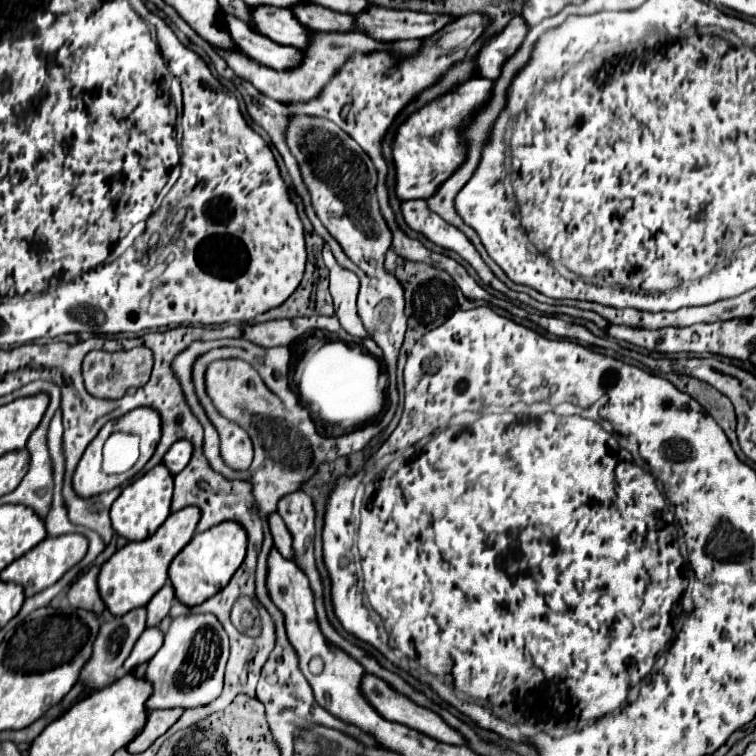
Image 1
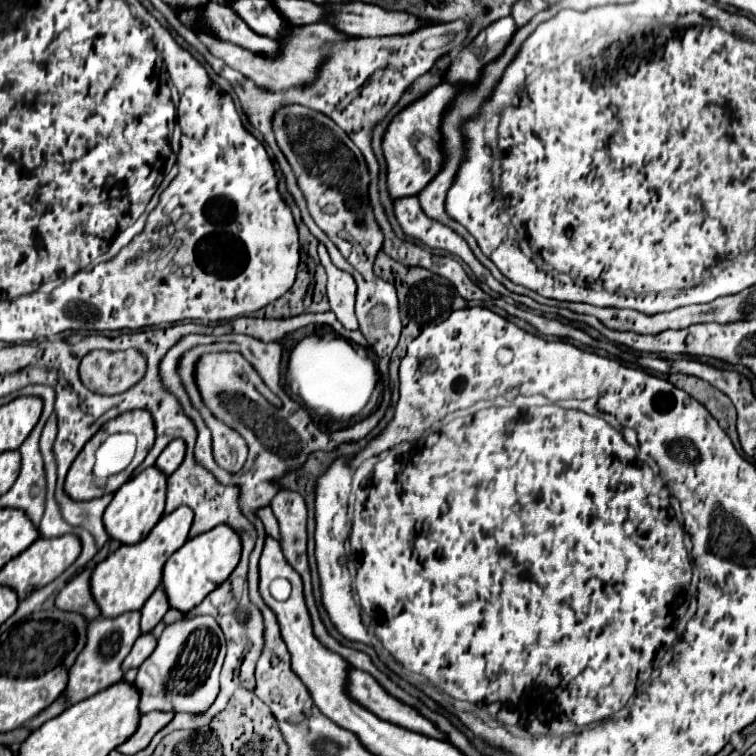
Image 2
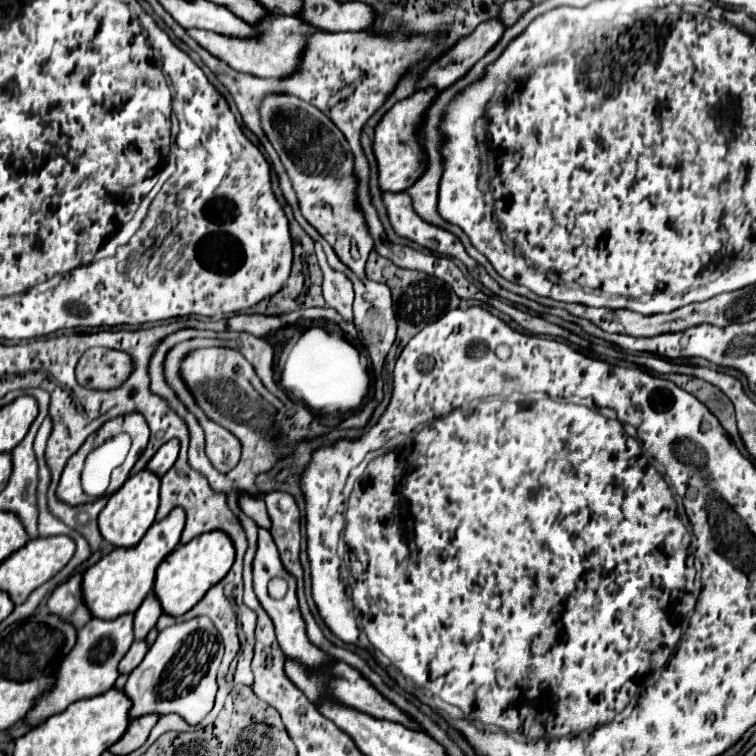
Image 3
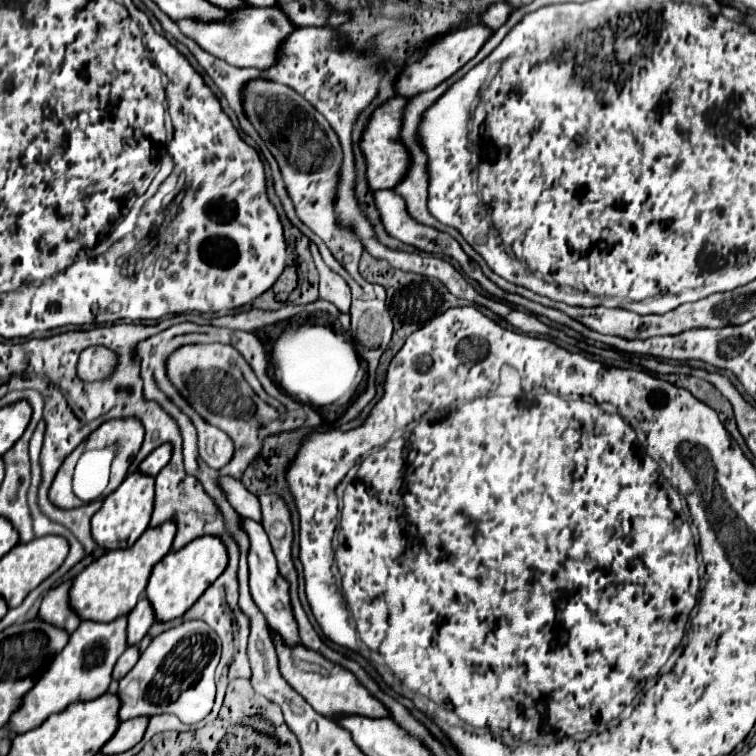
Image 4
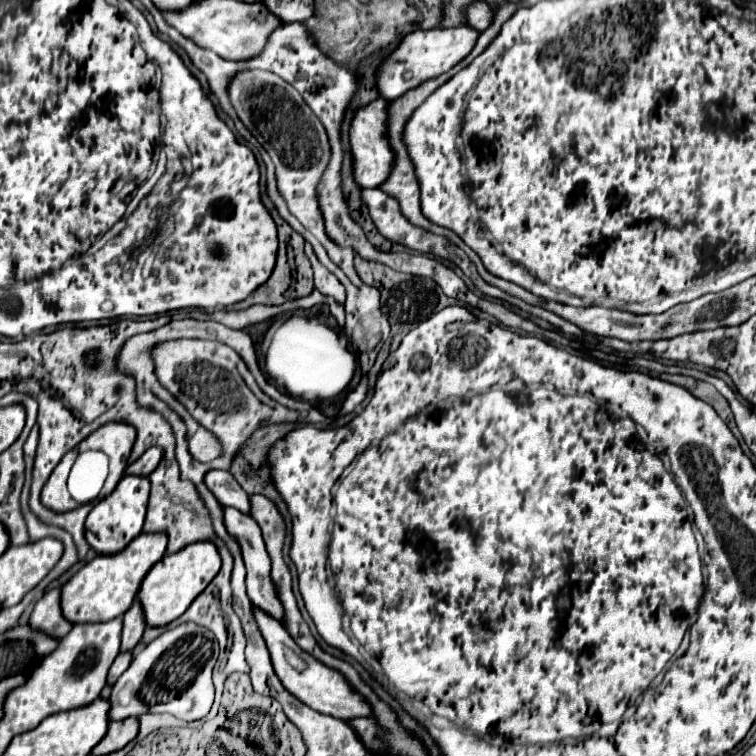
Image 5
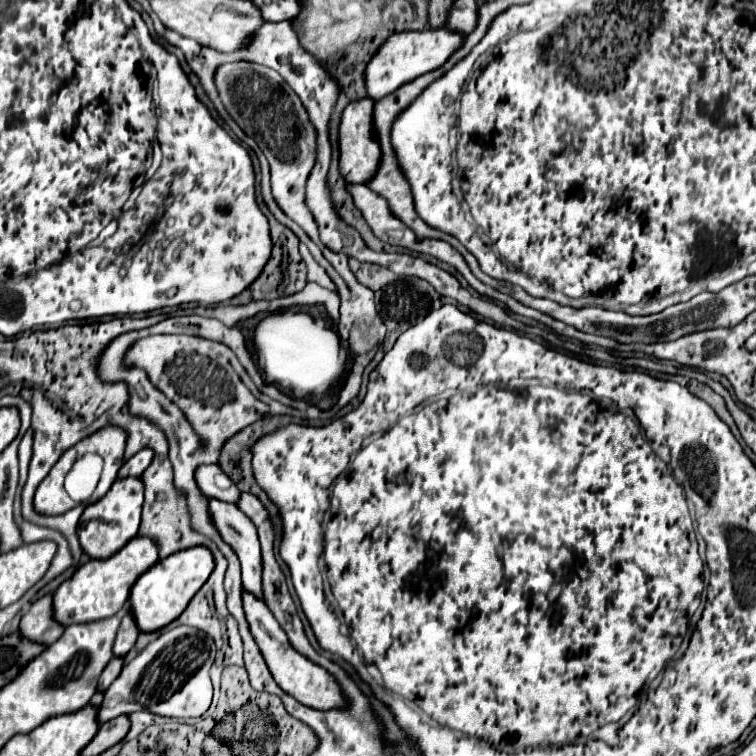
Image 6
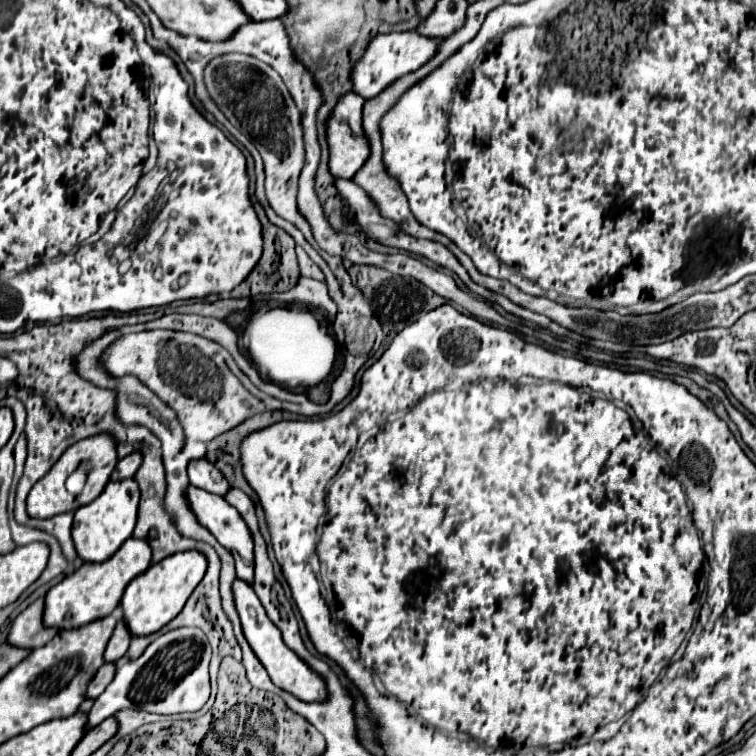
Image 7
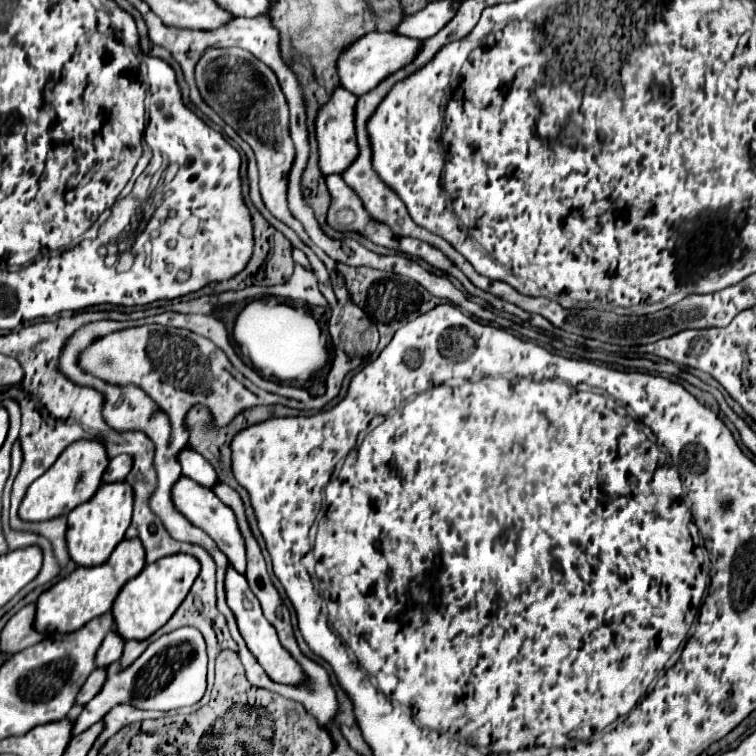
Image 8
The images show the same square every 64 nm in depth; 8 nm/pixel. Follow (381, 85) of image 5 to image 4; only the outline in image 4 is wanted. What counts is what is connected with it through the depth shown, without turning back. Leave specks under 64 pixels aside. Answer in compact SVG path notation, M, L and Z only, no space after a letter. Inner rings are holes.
M472 24L472 26L466 26L466 28L440 36L438 40L434 40L434 44L426 50L426 54L418 62L406 66L406 70L402 72L402 76L398 80L398 94L416 96L420 92L440 86L444 80L448 80L452 74L456 74L464 64L468 64L478 54L478 50L486 44L486 40L488 40L488 36L492 36L492 32L494 30L484 24Z

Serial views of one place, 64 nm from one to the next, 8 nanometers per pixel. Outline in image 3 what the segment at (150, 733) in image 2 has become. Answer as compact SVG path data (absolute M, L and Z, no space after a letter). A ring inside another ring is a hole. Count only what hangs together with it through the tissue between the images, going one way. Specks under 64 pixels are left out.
M146 714L142 718L134 718L128 732L110 748L114 754L130 754L134 750L138 750L150 736L150 730L158 724L162 716L156 714Z

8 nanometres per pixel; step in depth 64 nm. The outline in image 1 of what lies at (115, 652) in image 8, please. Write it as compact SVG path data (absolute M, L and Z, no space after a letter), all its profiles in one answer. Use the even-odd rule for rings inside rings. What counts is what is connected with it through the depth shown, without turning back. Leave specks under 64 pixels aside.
M166 584L150 602L148 602L148 626L158 626L162 618L168 616L172 602L176 600L172 584Z

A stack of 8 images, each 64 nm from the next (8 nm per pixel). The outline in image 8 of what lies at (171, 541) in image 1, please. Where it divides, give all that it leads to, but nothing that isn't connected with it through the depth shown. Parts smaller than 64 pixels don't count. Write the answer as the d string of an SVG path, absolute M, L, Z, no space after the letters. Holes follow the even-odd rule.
M138 538L122 540L112 556L100 566L78 566L70 576L56 582L52 588L42 592L36 608L36 630L38 632L74 632L82 628L88 620L102 616L112 610L116 596L122 586L138 576L146 566L146 550Z

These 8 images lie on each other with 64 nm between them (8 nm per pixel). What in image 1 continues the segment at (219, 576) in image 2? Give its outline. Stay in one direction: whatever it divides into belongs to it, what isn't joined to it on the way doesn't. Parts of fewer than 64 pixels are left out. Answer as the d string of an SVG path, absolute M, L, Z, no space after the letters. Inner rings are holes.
M232 520L222 522L202 534L196 534L184 546L184 550L172 560L168 570L176 598L186 606L198 606L216 592L220 592L246 558L246 548L248 548L248 534L242 524L236 524Z

